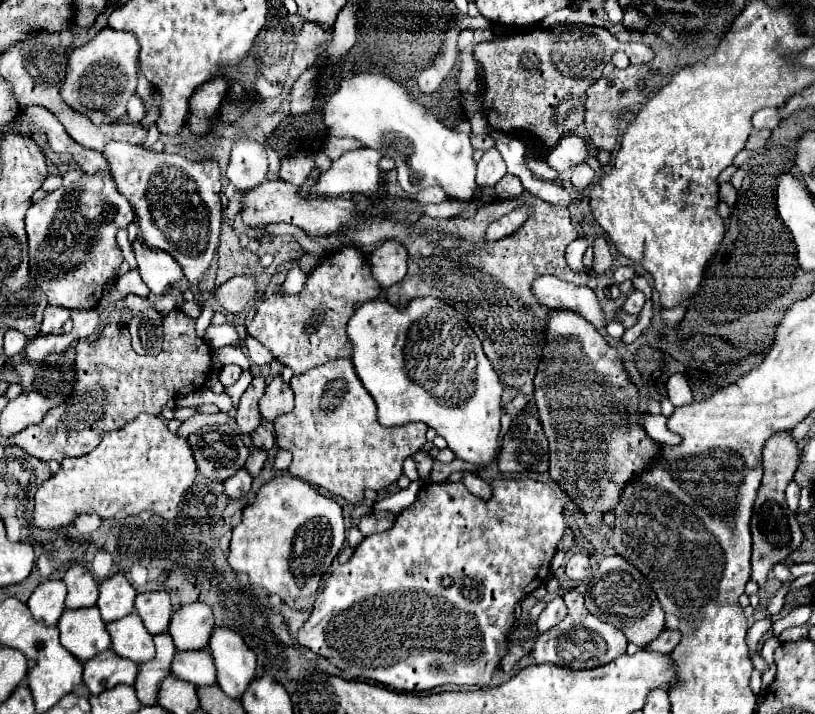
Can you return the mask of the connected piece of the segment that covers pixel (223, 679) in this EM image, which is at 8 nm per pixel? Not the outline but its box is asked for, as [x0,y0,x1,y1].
[208,626,256,698]

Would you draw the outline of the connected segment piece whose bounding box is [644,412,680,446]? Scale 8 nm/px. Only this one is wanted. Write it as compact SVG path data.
M644 414L644 428L648 432L648 436L652 436L656 442L660 444L668 444L668 446L678 446L680 444L680 436L672 430L668 430L668 420L660 414Z

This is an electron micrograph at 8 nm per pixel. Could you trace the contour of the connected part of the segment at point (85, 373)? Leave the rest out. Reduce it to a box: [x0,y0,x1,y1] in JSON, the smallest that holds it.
[12,308,212,462]

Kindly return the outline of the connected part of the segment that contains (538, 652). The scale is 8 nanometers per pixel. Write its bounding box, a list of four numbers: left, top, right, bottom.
[532,590,628,670]

